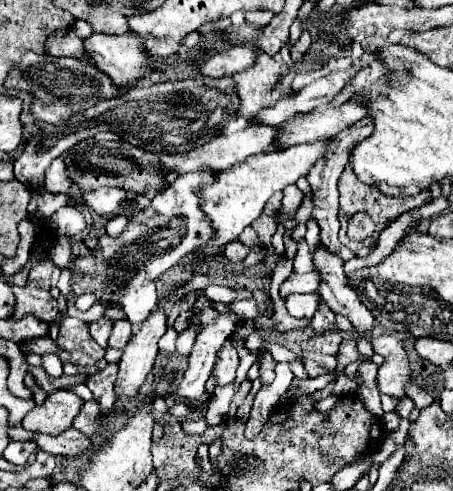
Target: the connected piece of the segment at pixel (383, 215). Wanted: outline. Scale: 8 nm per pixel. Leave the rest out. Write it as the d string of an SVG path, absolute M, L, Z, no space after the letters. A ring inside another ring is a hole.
M349 165L345 167L345 171L343 171L341 179L339 179L339 195L341 195L341 199L339 199L339 203L341 203L341 231L339 231L339 239L341 239L343 243L347 243L347 241L349 241L349 239L347 239L347 221L349 221L355 213L367 213L376 225L375 232L366 240L366 245L369 249L377 247L378 236L383 227L390 225L392 220L395 220L399 215L428 203L429 199L429 191L425 191L425 199L420 199L420 193L406 197L403 195L398 197L383 195L381 191L377 191L377 187L369 187L369 185L365 185L365 183L361 183L361 181L353 175L353 169L351 169Z

